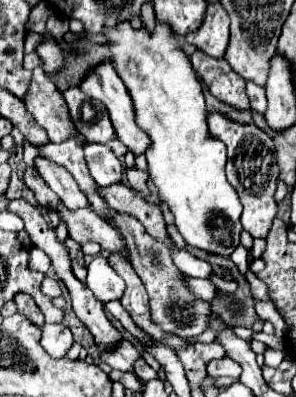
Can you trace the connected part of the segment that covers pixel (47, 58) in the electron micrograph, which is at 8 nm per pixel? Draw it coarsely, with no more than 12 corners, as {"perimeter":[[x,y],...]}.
{"perimeter":[[43,38],[35,52],[43,70],[55,76],[65,66],[65,56],[53,38]]}

